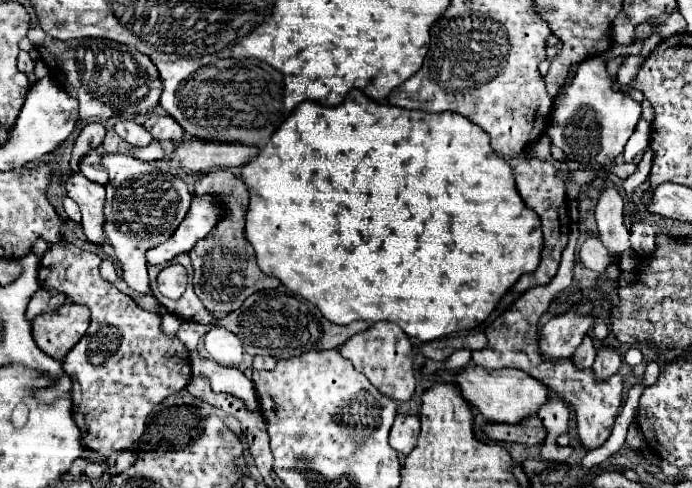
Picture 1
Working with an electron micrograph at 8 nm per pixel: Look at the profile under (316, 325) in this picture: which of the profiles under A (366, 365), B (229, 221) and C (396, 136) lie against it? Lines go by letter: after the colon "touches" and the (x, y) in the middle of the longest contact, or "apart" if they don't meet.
A: touches (355, 334)
B: touches (246, 298)
C: touches (319, 310)

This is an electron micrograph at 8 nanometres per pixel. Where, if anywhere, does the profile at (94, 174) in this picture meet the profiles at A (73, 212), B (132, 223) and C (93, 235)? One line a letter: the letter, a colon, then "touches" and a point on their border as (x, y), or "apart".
A: apart
B: touches (103, 166)
C: touches (90, 180)

